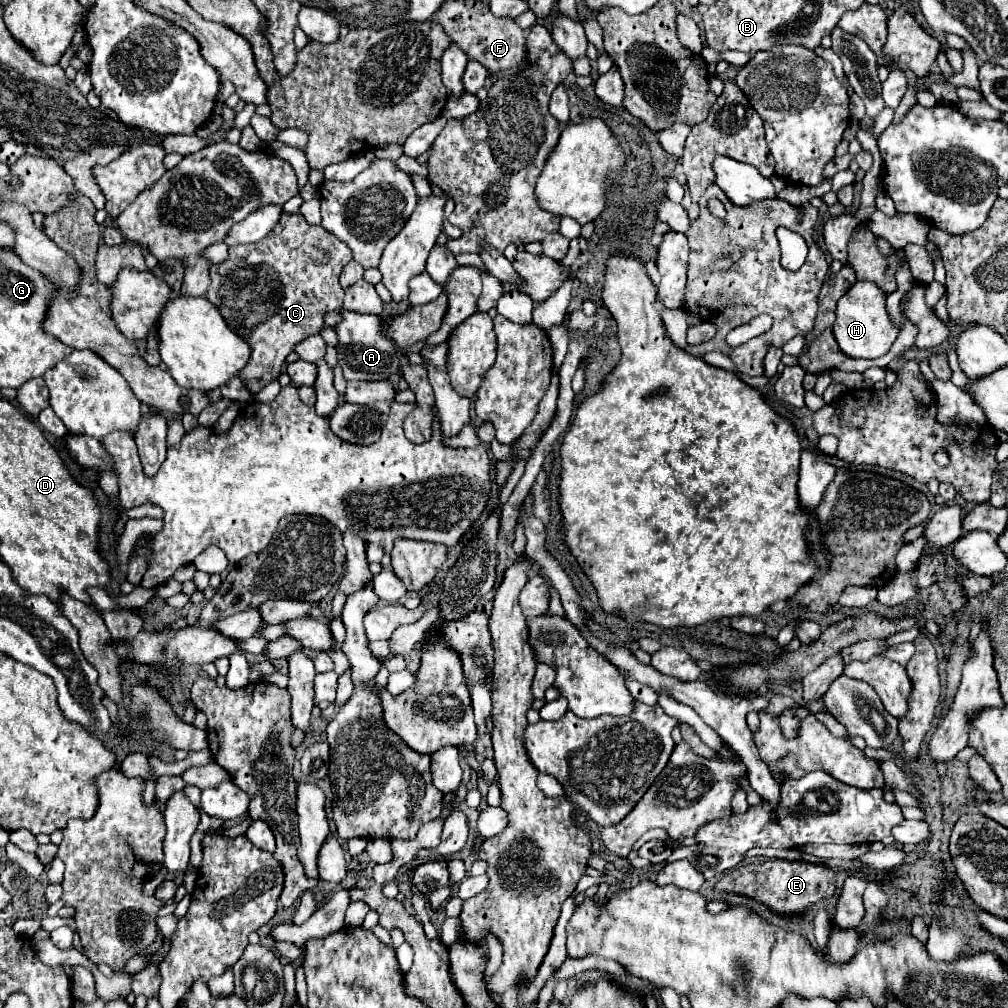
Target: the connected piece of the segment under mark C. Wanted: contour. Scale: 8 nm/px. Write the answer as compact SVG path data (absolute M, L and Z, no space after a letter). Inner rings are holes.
M282 212L278 224L260 242L228 248L228 258L222 264L210 268L212 282L206 292L208 300L220 310L228 328L244 338L252 350L248 364L238 374L252 394L258 394L270 380L280 376L280 368L286 356L292 352L292 346L300 342L300 338L308 338L308 334L320 332L320 328L324 326L322 316L326 312L342 308L344 290L338 284L338 276L350 260L352 252L348 250L348 246L328 234L322 226L310 226L300 212Z

